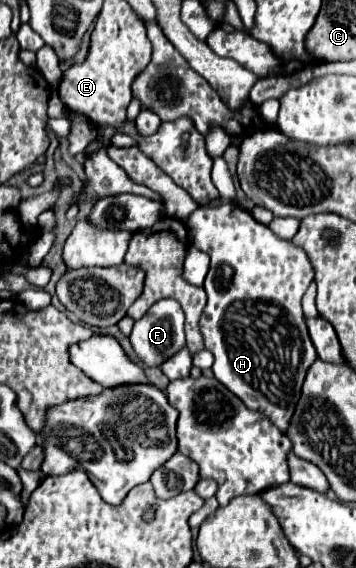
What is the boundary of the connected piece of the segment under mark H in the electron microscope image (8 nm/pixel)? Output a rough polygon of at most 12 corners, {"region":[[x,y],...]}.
{"region":[[199,206],[213,374],[285,432],[317,358],[309,256]]}

